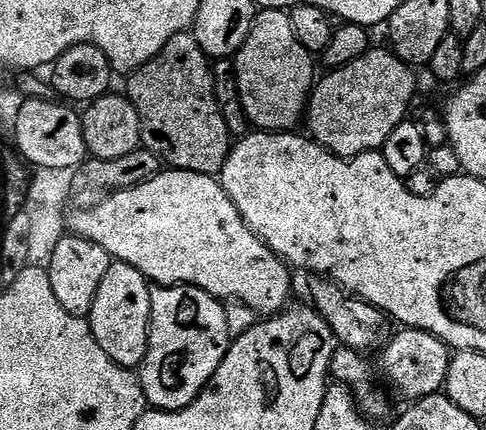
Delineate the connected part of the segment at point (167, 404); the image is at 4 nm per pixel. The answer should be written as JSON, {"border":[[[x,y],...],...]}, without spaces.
{"border":[[[153,284],[150,291],[150,327],[148,328],[148,350],[144,364],[139,366],[138,376],[144,392],[145,402],[153,409],[174,411],[184,409],[196,401],[196,397],[218,371],[222,359],[228,353],[228,313],[217,298],[193,285]]]}

